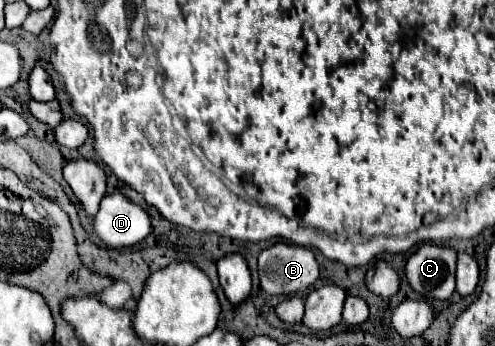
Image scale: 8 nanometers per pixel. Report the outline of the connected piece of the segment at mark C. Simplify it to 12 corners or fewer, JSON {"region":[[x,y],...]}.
{"region":[[423,243],[405,275],[425,299],[455,291],[457,249]]}

